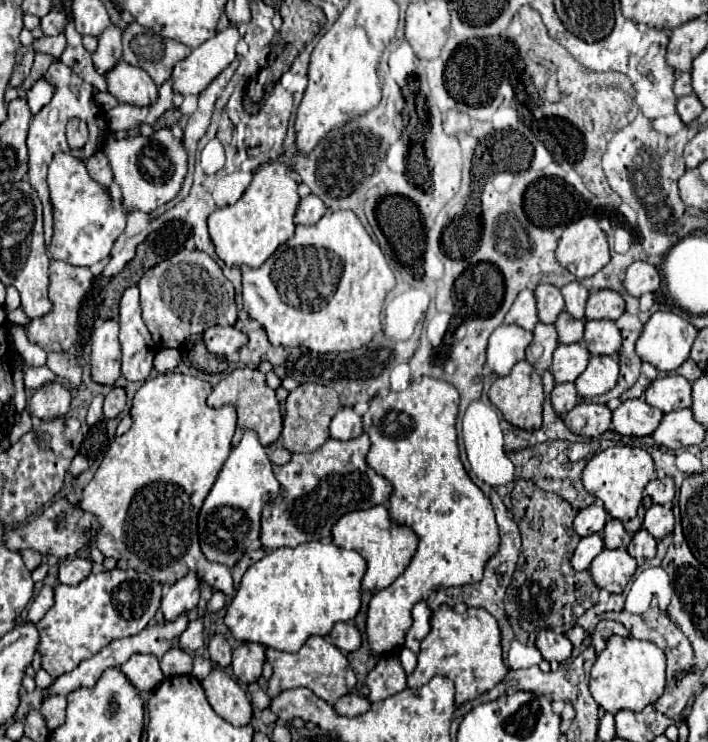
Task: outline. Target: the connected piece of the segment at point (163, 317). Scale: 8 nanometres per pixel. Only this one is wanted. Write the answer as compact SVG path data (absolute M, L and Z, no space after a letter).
M187 252L159 262L139 280L143 320L159 348L177 348L187 336L203 334L211 326L231 326L237 320L233 284L205 252Z

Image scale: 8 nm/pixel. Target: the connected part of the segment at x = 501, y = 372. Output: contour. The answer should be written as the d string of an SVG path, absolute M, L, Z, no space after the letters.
M501 324L489 338L487 366L497 376L507 376L511 368L525 360L527 344L531 344L533 332L519 328L517 324Z

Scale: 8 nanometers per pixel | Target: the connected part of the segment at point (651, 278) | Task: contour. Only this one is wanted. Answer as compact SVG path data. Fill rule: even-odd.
M633 262L629 268L627 268L627 274L625 274L625 290L639 298L647 292L655 292L661 284L661 276L659 276L659 270L649 264L649 262Z

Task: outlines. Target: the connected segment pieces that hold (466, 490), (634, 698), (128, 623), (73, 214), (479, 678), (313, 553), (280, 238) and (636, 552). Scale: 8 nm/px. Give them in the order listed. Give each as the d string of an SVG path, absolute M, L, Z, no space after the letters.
M423 376L419 382L411 382L409 388L403 390L403 392L389 392L385 398L379 398L379 396L373 398L369 410L363 414L363 428L365 428L365 432L367 432L369 438L371 438L371 450L369 450L369 454L367 454L367 464L369 464L377 474L385 476L385 478L391 482L391 486L393 486L393 494L391 494L391 498L389 498L391 518L393 518L393 522L397 522L397 524L405 524L405 526L413 528L415 534L419 536L417 552L415 552L411 564L407 566L407 570L405 570L389 588L379 590L379 592L371 598L371 602L369 602L369 608L367 608L367 638L369 638L369 646L371 646L371 652L373 652L373 654L383 654L383 652L399 650L399 648L403 646L405 632L407 632L407 628L411 626L411 608L415 606L415 602L427 600L429 592L435 590L435 588L443 588L443 586L445 586L445 588L447 588L447 586L465 586L465 584L479 582L479 580L483 578L483 566L485 566L485 562L487 562L487 560L497 552L497 548L499 548L499 530L497 530L497 524L495 524L493 506L491 506L489 498L479 490L479 486L475 486L475 484L471 482L469 474L465 472L465 468L463 468L463 464L461 464L461 460L459 460L457 432L455 432L455 418L457 418L457 414L459 414L459 408L457 408L457 406L459 406L459 392L457 392L451 384L447 384L447 382L443 382L443 380L435 380L435 378Z
M613 636L607 642L607 648L597 654L597 662L591 670L591 696L605 712L631 710L641 712L645 706L655 704L665 690L665 656L663 650L653 642L643 642L635 638Z
M131 568L89 574L77 586L55 586L55 604L37 624L43 670L57 680L59 676L75 670L79 662L97 654L111 640L139 634L159 610L161 588L163 586L151 580L147 572L135 572Z
M57 152L53 156L49 164L47 184L51 192L55 220L53 242L49 246L51 258L65 260L73 266L93 266L105 260L127 226L129 210L125 210L121 198L113 196L107 188L95 182L89 176L83 160L65 152Z
M437 608L431 616L431 632L421 644L417 668L407 676L409 688L421 688L433 676L445 676L455 684L455 704L475 700L495 688L507 676L507 666L501 656L501 630L497 620L483 608L467 608L463 614L453 608Z
M305 542L297 548L277 548L267 552L243 576L233 602L227 608L225 624L237 640L257 642L283 652L297 652L309 636L327 636L335 622L349 622L361 610L361 580L367 562L355 550L345 550L333 542Z
M279 160L263 164L255 172L245 194L233 206L217 208L209 216L209 236L217 256L229 268L259 268L281 244L293 236L293 214L297 204L297 182L291 178L291 168Z
M641 528L641 530L637 530L637 532L633 534L633 540L631 540L631 544L627 546L627 552L629 552L637 562L643 562L643 560L647 560L647 558L655 558L655 554L657 554L657 542L655 542L655 538L653 538L645 528Z

